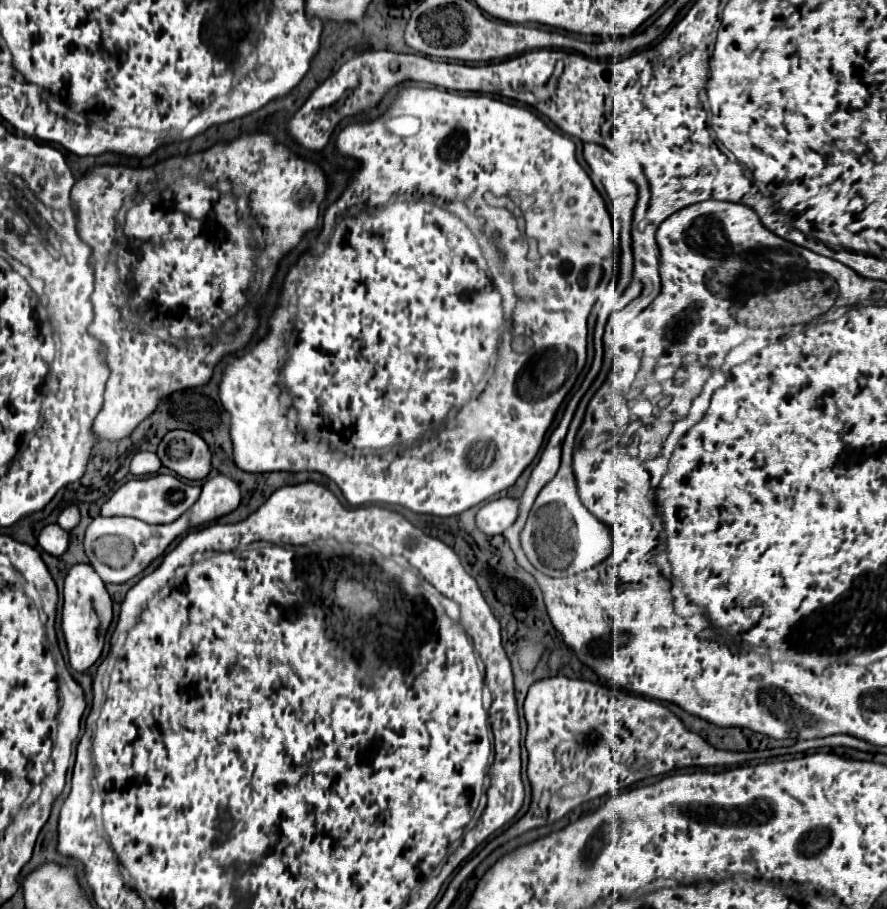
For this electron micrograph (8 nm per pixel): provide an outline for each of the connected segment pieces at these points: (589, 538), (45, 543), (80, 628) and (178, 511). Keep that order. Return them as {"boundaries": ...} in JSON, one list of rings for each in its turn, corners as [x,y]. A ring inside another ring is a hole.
{"boundaries":[[[[572,436],[564,440],[562,446],[562,464],[558,474],[540,490],[526,526],[520,534],[522,550],[528,556],[530,564],[546,576],[570,576],[582,570],[588,570],[608,558],[612,548],[612,534],[608,526],[596,520],[580,502],[576,494],[576,482],[572,474]]],[[[48,524],[48,526],[42,528],[42,532],[38,536],[38,544],[48,554],[60,556],[68,548],[68,532],[62,530],[58,524]]],[[[74,564],[64,580],[64,606],[60,622],[72,670],[84,672],[100,658],[104,648],[104,634],[110,626],[110,620],[112,620],[112,600],[106,588],[102,590],[100,576],[88,564]]],[[[156,474],[150,478],[134,478],[120,486],[100,508],[102,516],[132,516],[146,524],[170,524],[180,518],[200,496],[200,486],[180,480],[170,474]]]]}

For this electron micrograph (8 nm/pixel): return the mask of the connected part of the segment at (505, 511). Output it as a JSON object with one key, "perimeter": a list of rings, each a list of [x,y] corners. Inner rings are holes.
{"perimeter":[[[496,498],[486,502],[476,514],[476,526],[480,532],[494,536],[502,534],[518,514],[518,500],[514,498]]]}

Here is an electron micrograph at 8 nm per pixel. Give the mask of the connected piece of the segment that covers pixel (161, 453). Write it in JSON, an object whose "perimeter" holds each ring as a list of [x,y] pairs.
{"perimeter":[[[170,430],[156,450],[162,466],[188,480],[202,480],[210,472],[210,450],[206,442],[186,430]]]}

